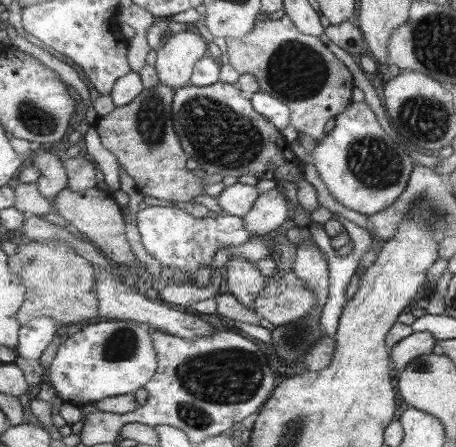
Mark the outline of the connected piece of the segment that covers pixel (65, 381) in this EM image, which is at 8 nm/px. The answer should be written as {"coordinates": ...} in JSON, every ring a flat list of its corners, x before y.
{"coordinates":[[112,321,90,324,68,337,52,360,48,375,56,389,59,402,81,407,92,402,132,394,140,387,146,389,147,383,157,374,158,368,159,359,156,347,153,346,153,334,148,333,146,326,138,322]]}

